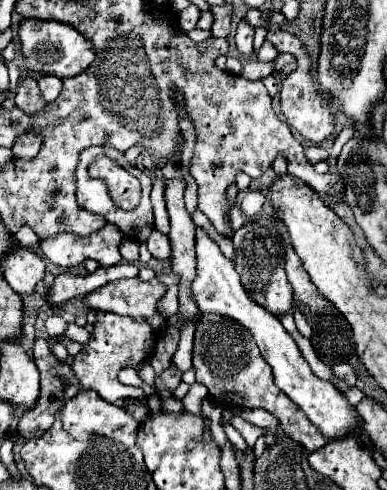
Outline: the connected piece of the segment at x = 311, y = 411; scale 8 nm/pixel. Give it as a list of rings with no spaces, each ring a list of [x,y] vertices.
[[[202,227],[196,229],[196,259],[198,259],[198,269],[196,269],[198,275],[192,281],[190,291],[192,291],[192,299],[198,307],[198,311],[230,317],[238,325],[248,329],[252,333],[252,339],[258,343],[262,357],[272,367],[274,383],[278,385],[278,389],[282,389],[308,415],[308,419],[318,427],[318,431],[322,435],[326,435],[328,439],[334,439],[334,437],[342,437],[350,429],[358,427],[360,417],[356,415],[356,411],[352,409],[348,399],[330,381],[322,381],[310,371],[298,345],[286,333],[280,319],[270,315],[268,311],[262,311],[262,307],[258,307],[246,295],[246,289],[240,283],[240,275],[236,273],[234,263],[220,253],[218,245],[208,237],[208,233]]]

